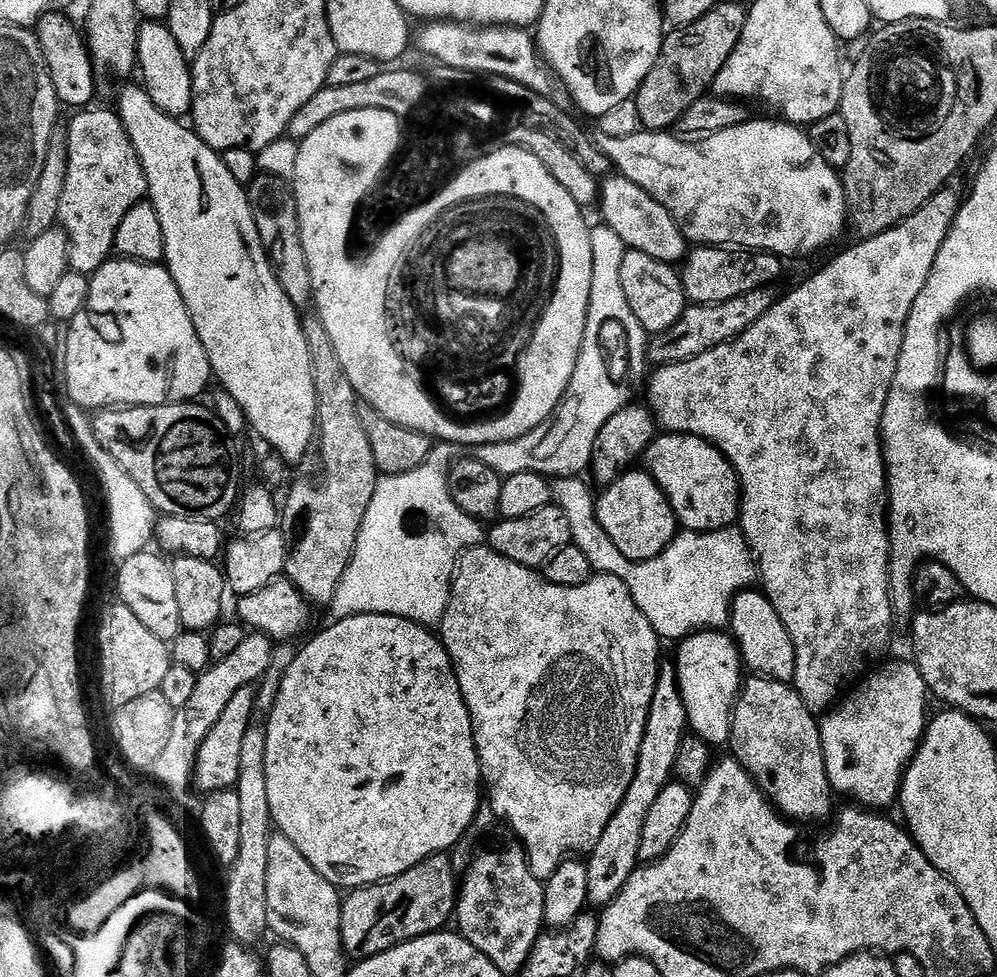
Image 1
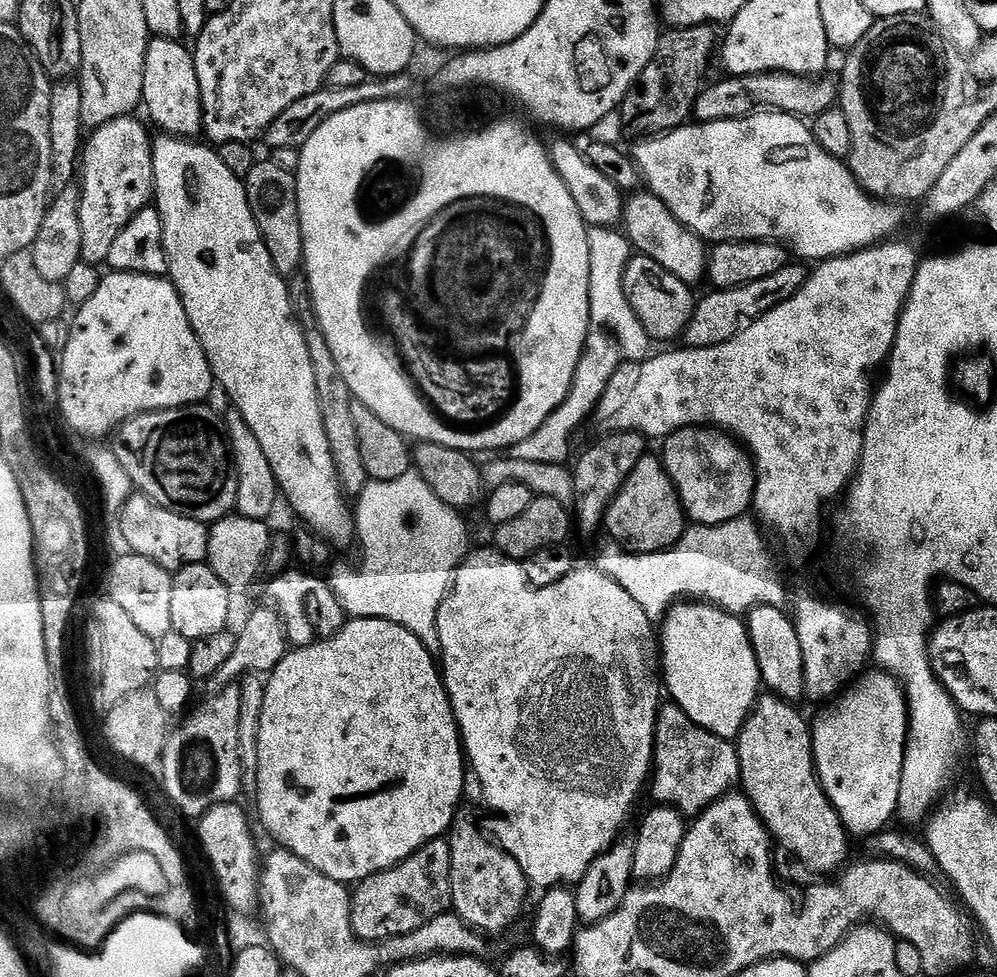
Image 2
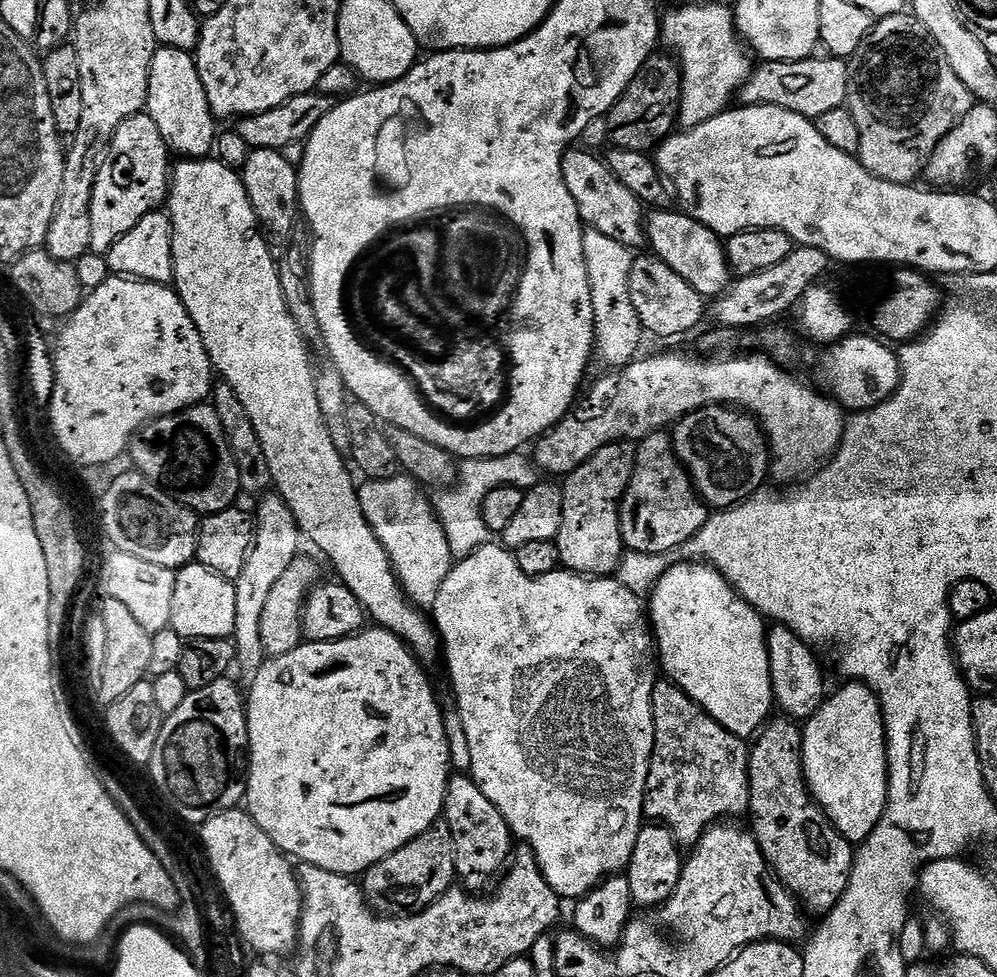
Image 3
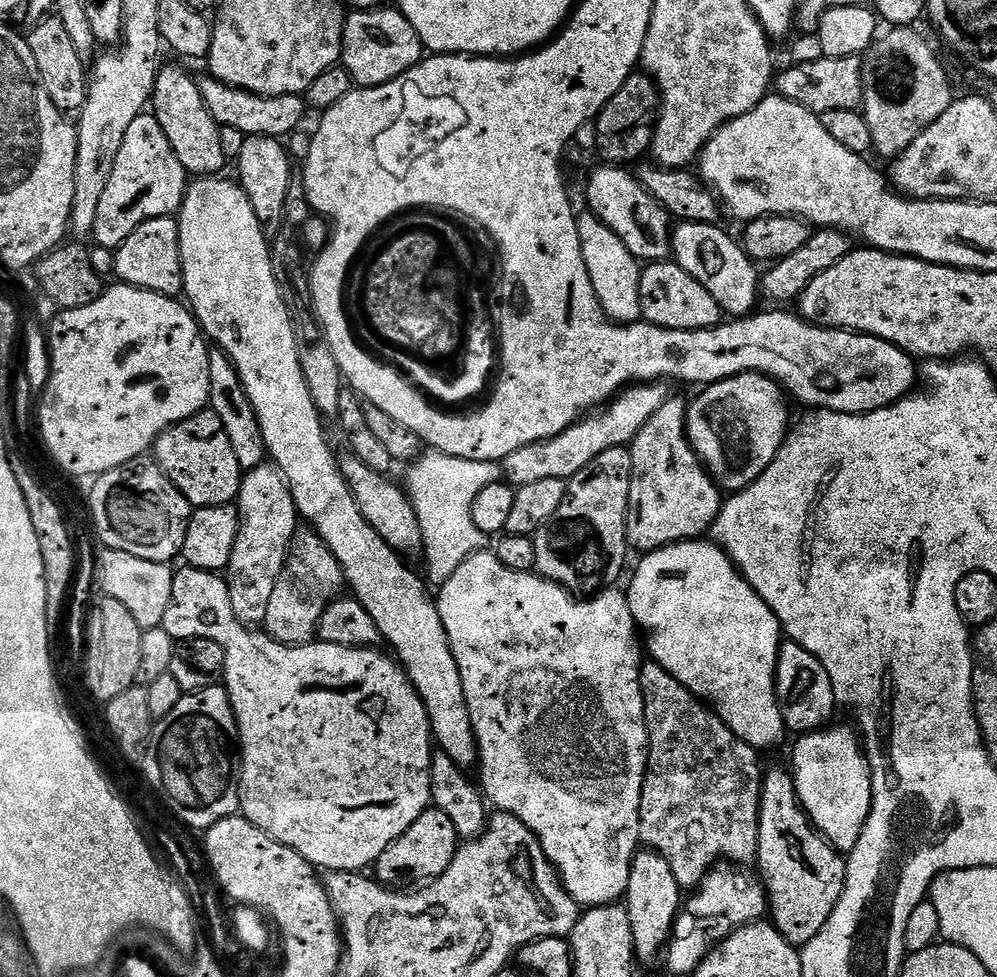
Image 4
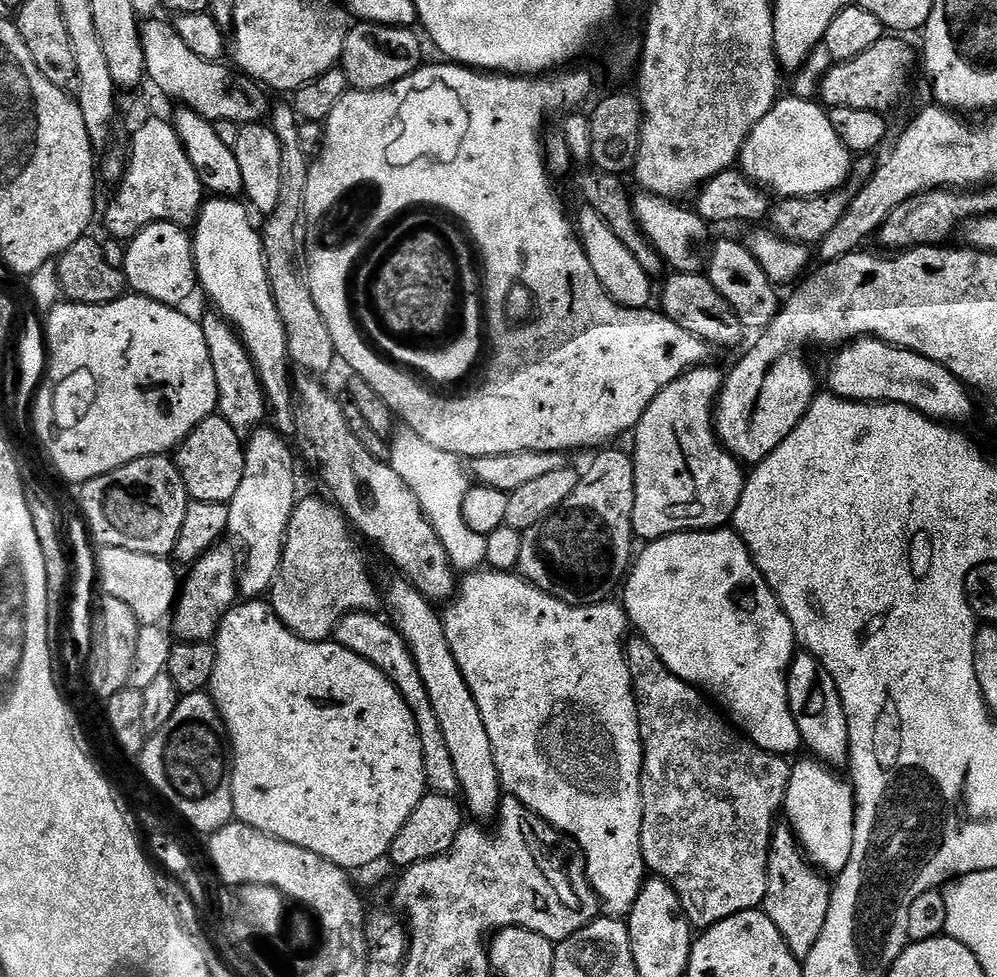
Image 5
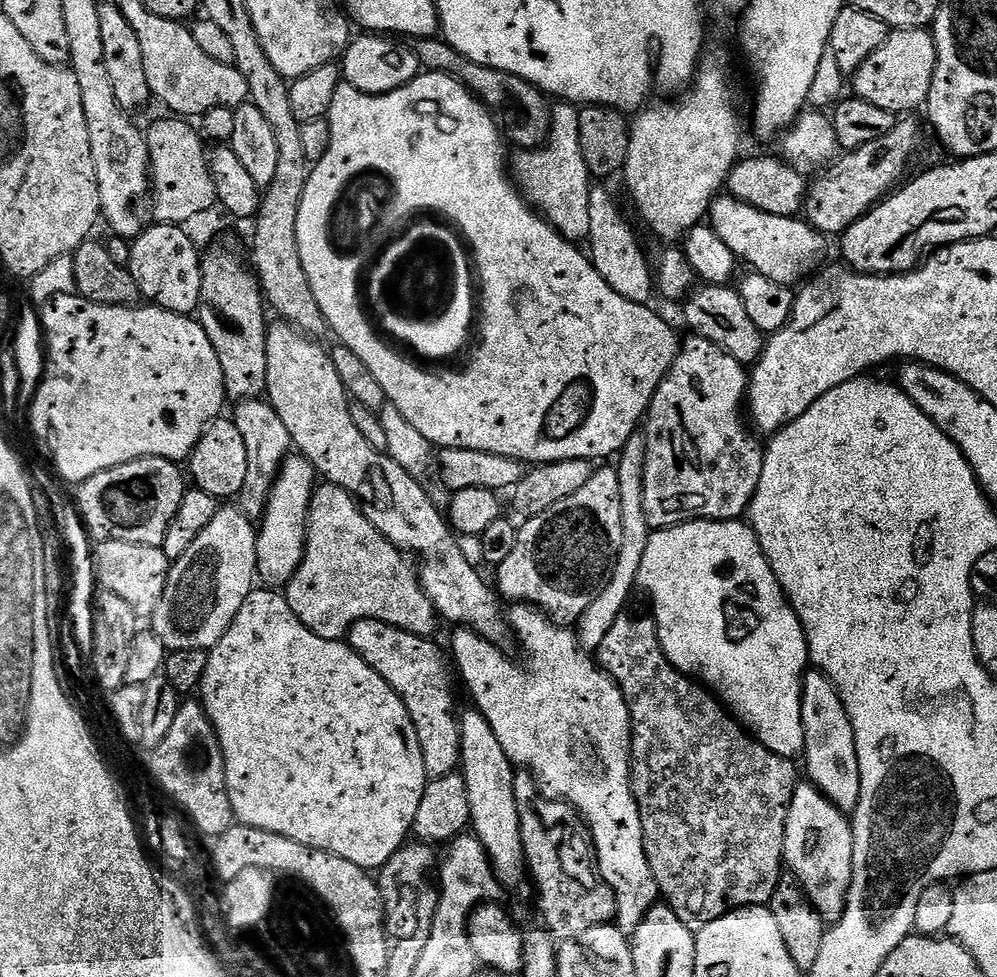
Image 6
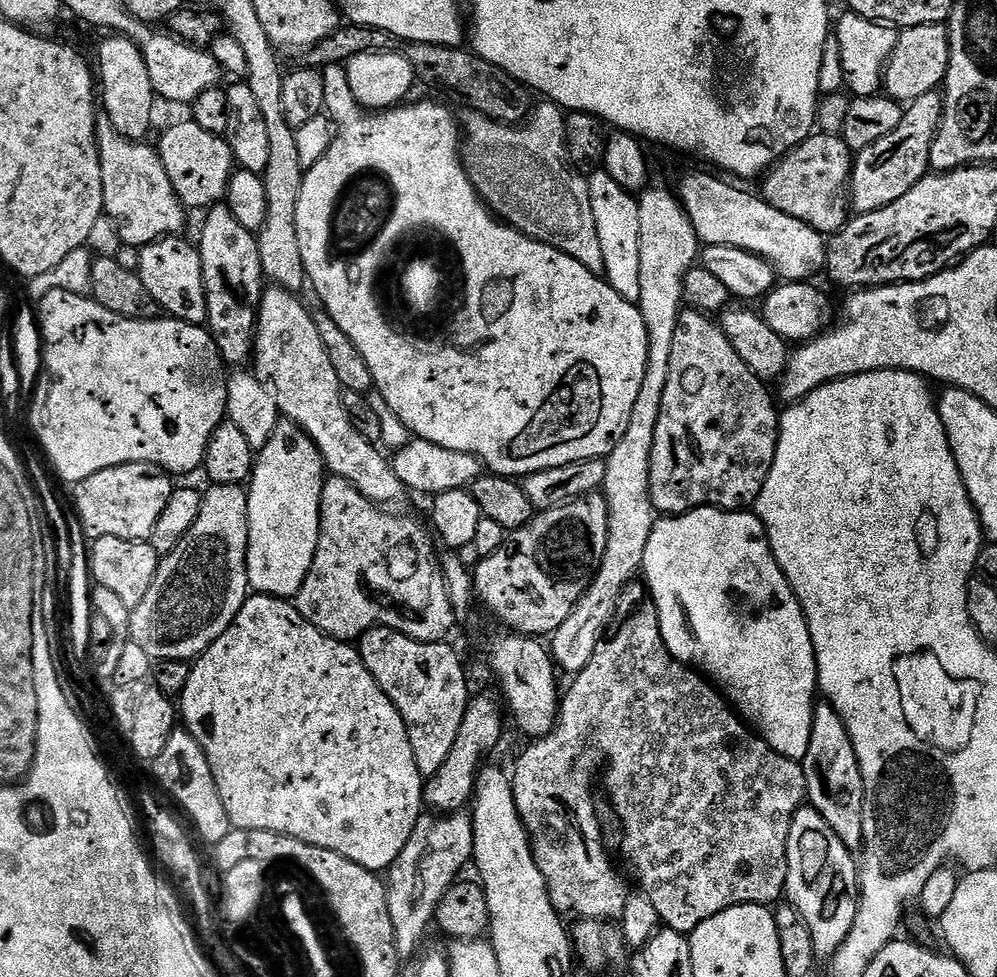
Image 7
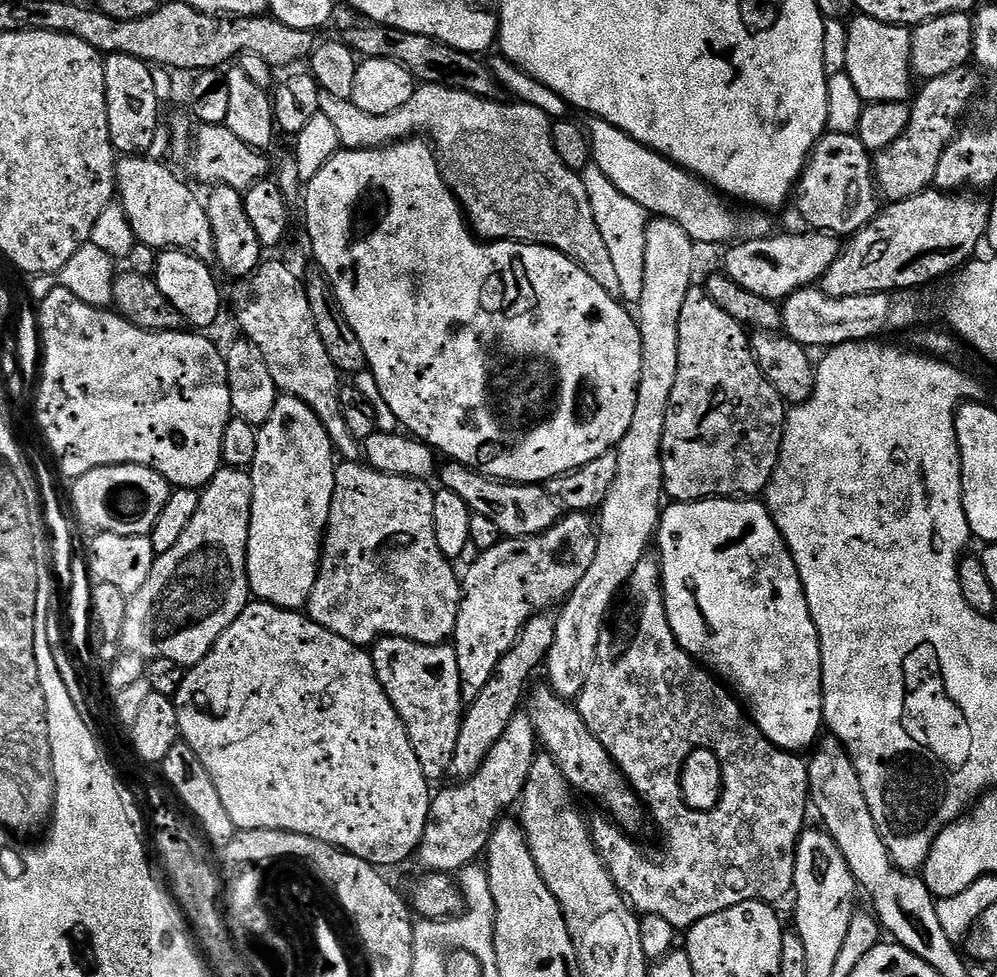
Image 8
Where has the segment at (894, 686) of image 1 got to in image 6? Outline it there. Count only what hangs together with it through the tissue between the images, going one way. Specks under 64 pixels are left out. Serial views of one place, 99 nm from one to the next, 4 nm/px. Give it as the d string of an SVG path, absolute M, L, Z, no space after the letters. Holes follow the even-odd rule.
M810 782L797 783L788 807L784 862L825 925L837 924L848 904L852 881L854 838L849 817L838 810Z

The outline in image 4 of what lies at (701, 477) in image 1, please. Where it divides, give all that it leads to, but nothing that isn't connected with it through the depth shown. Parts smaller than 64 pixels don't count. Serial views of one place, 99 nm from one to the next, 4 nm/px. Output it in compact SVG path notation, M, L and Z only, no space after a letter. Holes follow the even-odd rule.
M743 372L720 380L717 384L709 384L696 401L688 404L688 440L692 443L700 461L708 469L712 479L720 485L725 493L735 494L749 488L764 473L766 466L774 462L789 435L788 408L784 405L785 393L775 380L760 372Z

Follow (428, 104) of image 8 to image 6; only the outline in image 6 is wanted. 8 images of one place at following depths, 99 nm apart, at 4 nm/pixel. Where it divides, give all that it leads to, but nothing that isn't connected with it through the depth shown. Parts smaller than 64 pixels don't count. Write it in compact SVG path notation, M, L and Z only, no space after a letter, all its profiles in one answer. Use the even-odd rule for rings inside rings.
M557 103L551 114L551 132L544 145L517 151L513 164L512 161L510 164L511 173L513 170L523 197L569 242L587 241L590 234L589 194L592 180L585 159L582 158L578 138L579 121L577 105Z

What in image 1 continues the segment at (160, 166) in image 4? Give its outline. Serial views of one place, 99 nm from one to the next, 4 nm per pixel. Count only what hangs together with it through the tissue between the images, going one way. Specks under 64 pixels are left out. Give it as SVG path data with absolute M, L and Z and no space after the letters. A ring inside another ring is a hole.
M108 108L80 110L72 121L66 124L68 130L68 169L66 170L66 191L62 193L59 227L68 236L68 267L73 272L91 277L93 272L108 263L114 252L114 234L122 218L130 214L134 205L141 203L148 195L148 179L142 170L142 162L126 134L126 126L119 115Z

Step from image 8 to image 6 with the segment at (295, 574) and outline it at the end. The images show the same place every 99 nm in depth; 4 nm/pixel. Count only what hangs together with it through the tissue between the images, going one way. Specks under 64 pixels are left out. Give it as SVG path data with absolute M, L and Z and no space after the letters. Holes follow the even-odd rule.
M289 454L276 475L256 533L256 574L265 585L287 586L299 570L304 557L304 539L308 533L308 507L317 487L318 473L314 465L304 456Z

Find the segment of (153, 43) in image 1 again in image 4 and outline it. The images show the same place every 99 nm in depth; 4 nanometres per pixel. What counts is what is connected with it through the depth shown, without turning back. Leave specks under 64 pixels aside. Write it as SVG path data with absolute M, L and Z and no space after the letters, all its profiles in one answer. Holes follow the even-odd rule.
M161 67L156 74L156 85L150 101L151 115L156 117L158 126L166 130L166 138L170 138L170 146L174 146L174 154L178 154L178 162L188 171L192 178L216 178L229 163L226 154L222 154L222 138L220 125L206 110L206 102L200 93L200 85L184 68Z

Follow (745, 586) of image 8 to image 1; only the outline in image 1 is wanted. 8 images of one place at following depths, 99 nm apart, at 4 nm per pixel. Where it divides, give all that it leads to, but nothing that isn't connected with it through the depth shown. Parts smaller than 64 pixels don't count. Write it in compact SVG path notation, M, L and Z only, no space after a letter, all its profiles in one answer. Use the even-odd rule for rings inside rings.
M696 630L679 641L674 657L689 729L709 746L727 745L732 738L732 710L742 687L740 649L731 635L720 630Z

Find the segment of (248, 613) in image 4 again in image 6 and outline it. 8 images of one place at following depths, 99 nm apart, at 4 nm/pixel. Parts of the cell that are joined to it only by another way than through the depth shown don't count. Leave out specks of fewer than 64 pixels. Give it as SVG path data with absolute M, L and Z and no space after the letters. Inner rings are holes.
M257 398L255 400L239 401L235 407L234 419L238 426L238 431L242 433L242 439L246 441L246 482L242 486L238 497L238 507L249 520L256 522L264 515L264 507L268 504L268 495L272 492L276 475L280 473L282 462L293 451L294 445L290 438L290 430L286 430L282 418L278 418L278 414L273 410L271 404Z

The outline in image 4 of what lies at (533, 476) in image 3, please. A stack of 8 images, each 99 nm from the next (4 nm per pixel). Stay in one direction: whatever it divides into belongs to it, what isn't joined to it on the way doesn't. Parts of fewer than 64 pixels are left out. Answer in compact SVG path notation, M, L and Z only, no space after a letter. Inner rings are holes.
M428 450L407 465L406 472L408 501L412 503L418 526L424 535L422 556L428 559L426 580L429 585L439 586L447 582L450 574L454 574L454 570L458 570L466 558L481 551L479 539L468 540L468 536L477 535L474 526L474 498L478 498L485 486L501 479L502 468L499 463L491 460L467 460L447 456L445 452Z

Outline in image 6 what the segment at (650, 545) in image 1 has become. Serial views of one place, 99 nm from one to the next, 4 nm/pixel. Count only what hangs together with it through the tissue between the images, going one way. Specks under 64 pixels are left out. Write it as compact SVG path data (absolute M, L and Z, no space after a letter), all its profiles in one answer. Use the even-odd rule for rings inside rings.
M688 334L685 340L683 337L676 361L656 387L646 413L645 428L642 428L646 446L644 510L649 529L673 528L675 524L687 524L689 520L738 520L751 509L762 478L765 449L748 433L746 397L749 379L745 365L739 364L729 352L723 352L705 336Z

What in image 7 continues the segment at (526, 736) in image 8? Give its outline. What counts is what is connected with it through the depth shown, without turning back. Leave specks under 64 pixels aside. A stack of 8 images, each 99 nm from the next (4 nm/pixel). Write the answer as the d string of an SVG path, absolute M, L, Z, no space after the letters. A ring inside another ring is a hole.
M464 812L451 814L424 814L410 834L410 842L400 857L386 872L390 922L394 922L394 942L401 961L408 959L420 948L428 927L433 927L436 911L442 898L457 883L460 871L473 863L474 826L471 815Z

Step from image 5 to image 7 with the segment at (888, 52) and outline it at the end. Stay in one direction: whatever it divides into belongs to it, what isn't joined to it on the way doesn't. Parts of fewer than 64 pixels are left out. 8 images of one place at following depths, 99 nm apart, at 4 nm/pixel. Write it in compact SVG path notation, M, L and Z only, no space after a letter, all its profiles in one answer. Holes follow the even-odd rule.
M923 24L900 32L898 46L884 69L883 91L893 100L911 102L943 85L950 66L950 38L944 24Z

